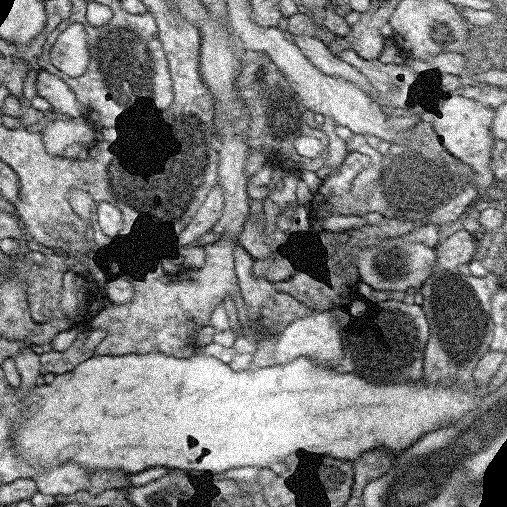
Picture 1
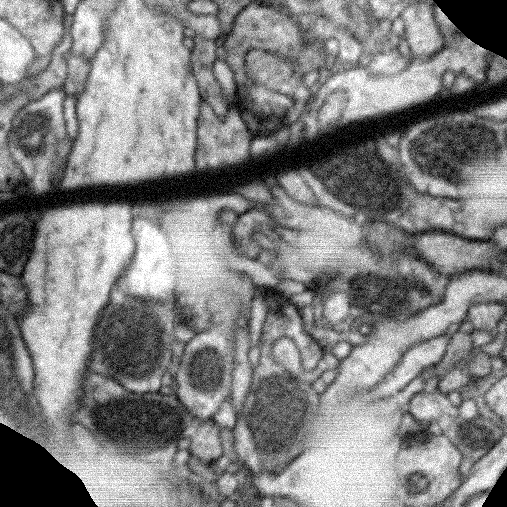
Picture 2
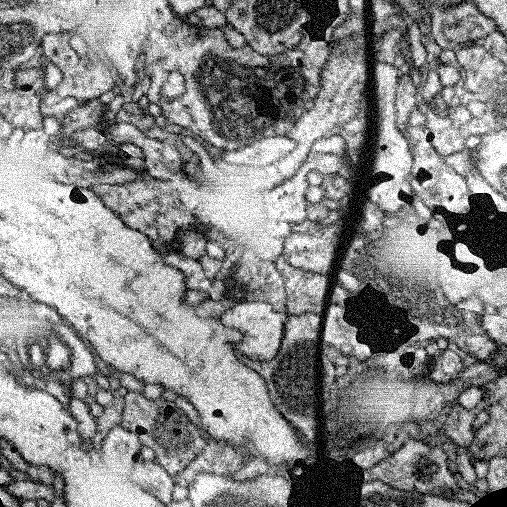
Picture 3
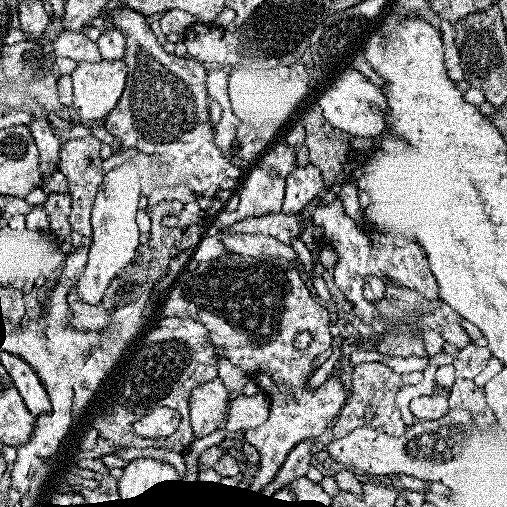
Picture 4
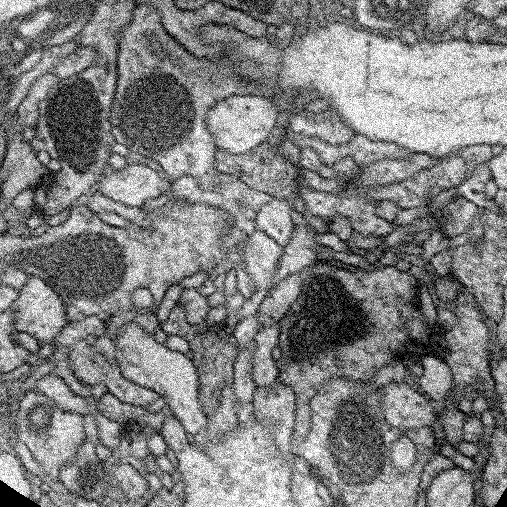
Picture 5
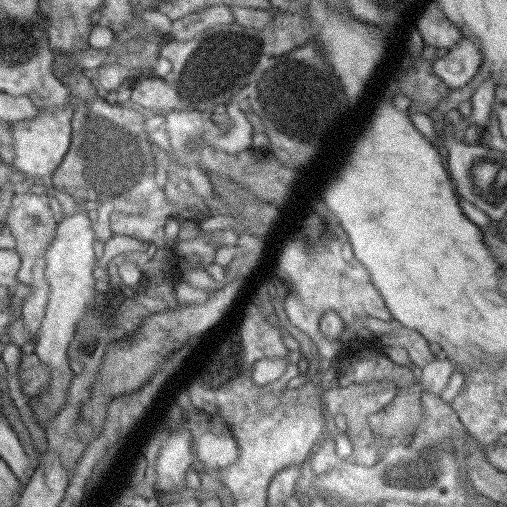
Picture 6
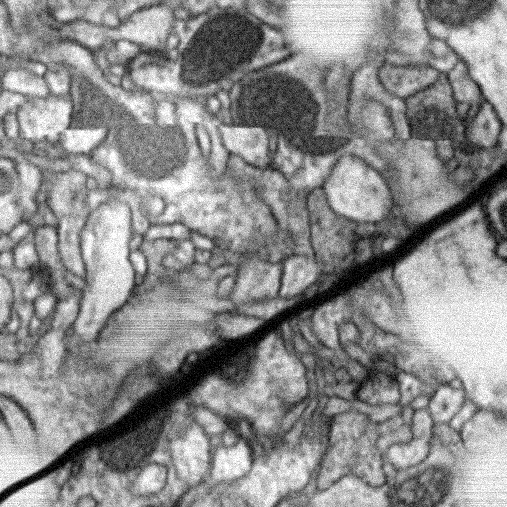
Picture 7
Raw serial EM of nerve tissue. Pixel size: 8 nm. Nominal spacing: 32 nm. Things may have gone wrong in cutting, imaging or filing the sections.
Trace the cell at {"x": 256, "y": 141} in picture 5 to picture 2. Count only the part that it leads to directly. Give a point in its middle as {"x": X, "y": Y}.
{"x": 152, "y": 273}

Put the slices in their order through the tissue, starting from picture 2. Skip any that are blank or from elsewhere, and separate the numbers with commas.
2, 1, 6, 3, 4, 7, 5

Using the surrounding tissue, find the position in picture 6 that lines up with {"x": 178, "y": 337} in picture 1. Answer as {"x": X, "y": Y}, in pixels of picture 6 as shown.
{"x": 328, "y": 245}

